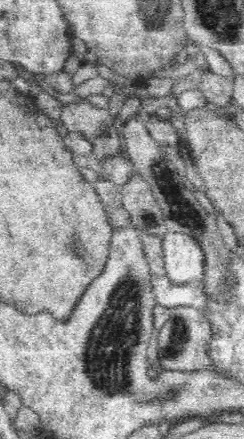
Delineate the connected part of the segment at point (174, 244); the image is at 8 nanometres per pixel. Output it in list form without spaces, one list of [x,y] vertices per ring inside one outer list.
[[[175,232],[162,237],[162,262],[165,276],[174,285],[199,283],[203,275],[203,254],[187,234]]]

